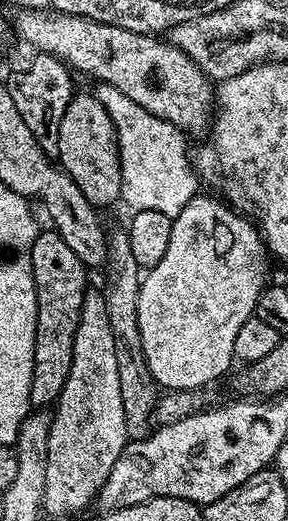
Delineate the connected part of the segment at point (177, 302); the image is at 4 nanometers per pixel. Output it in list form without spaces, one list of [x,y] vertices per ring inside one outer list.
[[[197,193],[182,212],[173,218],[166,256],[151,266],[140,283],[138,332],[142,340],[142,352],[150,376],[157,387],[164,390],[211,387],[215,378],[222,377],[234,366],[234,339],[238,336],[238,328],[242,328],[242,324],[255,315],[258,296],[270,282],[270,255],[257,223],[251,217],[243,218],[239,209],[219,197],[208,194]]]

